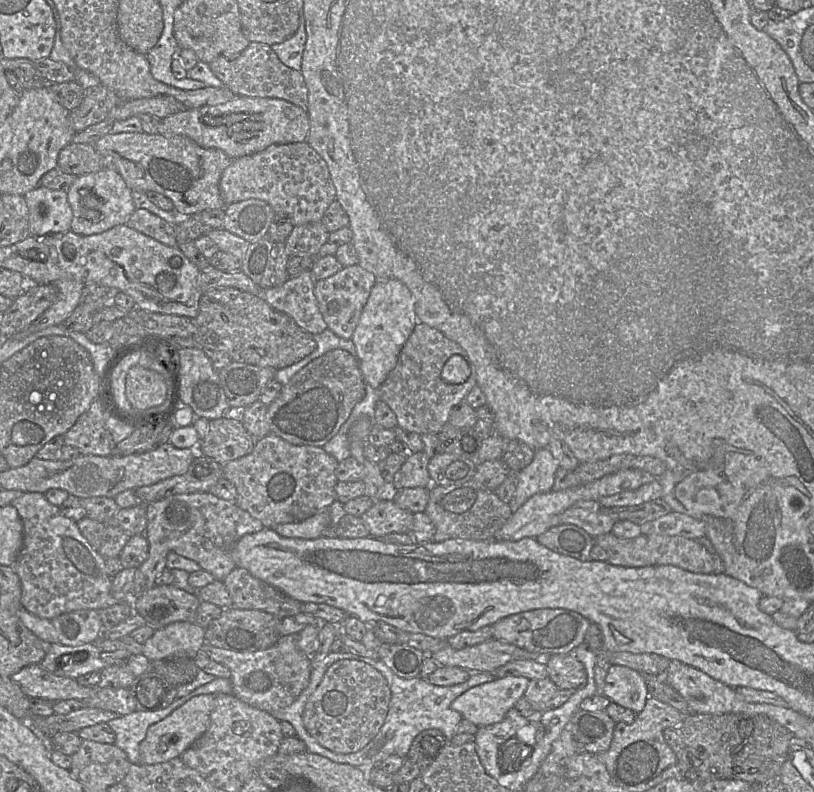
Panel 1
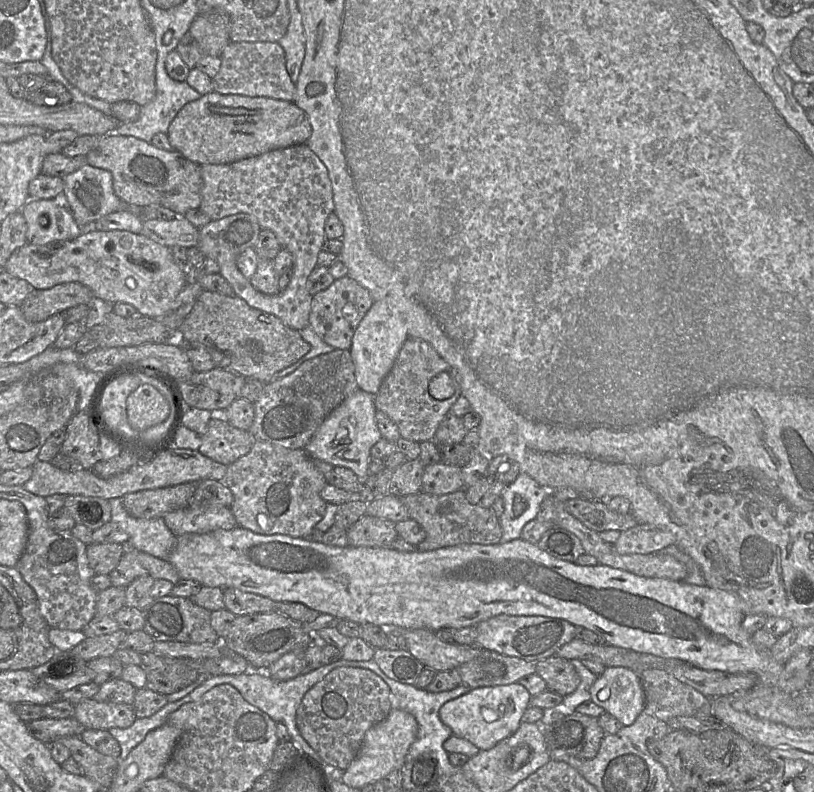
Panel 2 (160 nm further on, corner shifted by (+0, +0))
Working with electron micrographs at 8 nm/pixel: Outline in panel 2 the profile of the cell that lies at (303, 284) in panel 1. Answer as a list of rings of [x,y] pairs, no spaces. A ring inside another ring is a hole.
[[[298,144],[271,150],[230,164],[203,164],[201,165],[201,176],[203,184],[199,209],[211,221],[238,213],[253,215],[257,218],[261,228],[271,230],[276,235],[281,247],[288,250],[293,256],[293,275],[285,290],[275,295],[262,293],[255,289],[240,272],[238,279],[241,280],[243,286],[236,283],[238,293],[235,295],[245,300],[249,306],[275,315],[292,329],[300,331],[309,327],[313,296],[308,291],[308,277],[318,266],[318,254],[322,251],[326,240],[325,223],[328,216],[335,210],[332,183],[324,163],[306,144]]]

